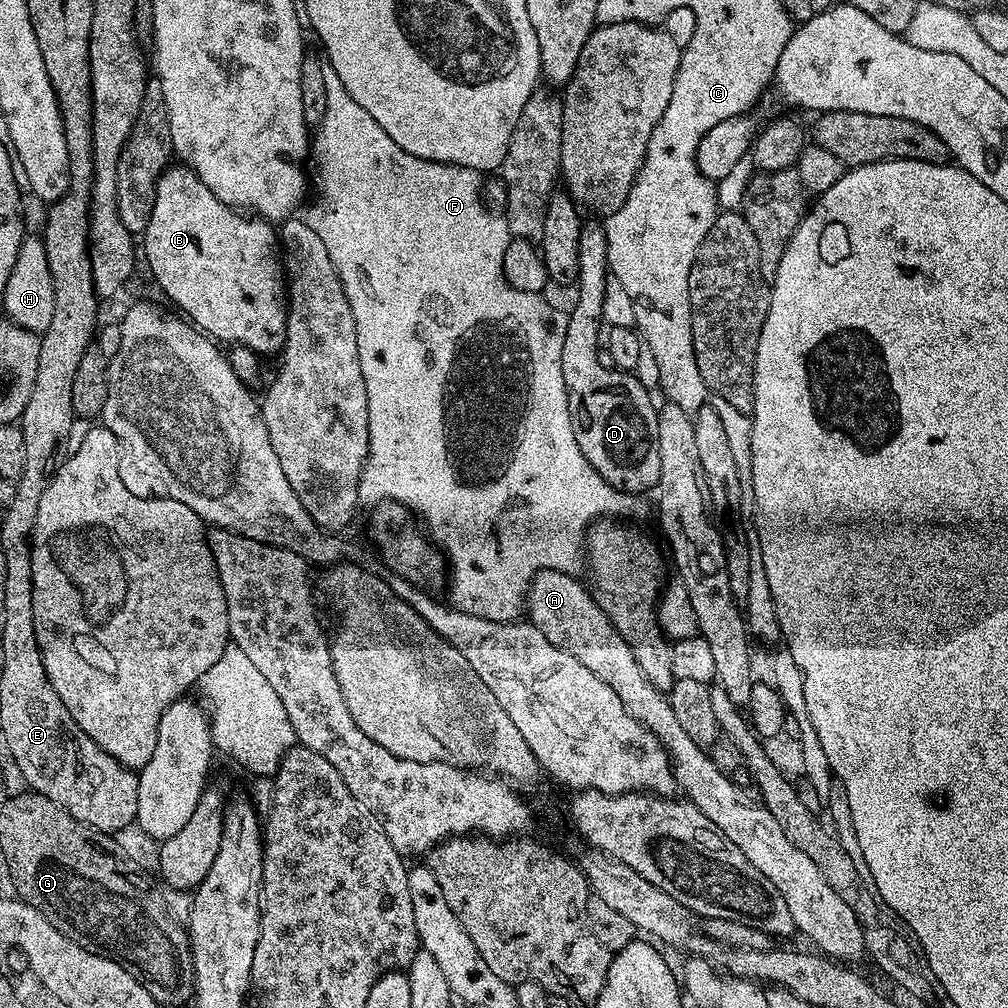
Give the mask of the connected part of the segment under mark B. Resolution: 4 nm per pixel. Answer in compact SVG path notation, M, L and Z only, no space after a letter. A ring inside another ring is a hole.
M169 166L160 175L154 214L150 214L150 226L142 233L142 256L148 259L148 268L157 286L199 331L213 341L225 340L228 346L244 345L264 358L275 352L277 355L284 347L288 329L286 273L282 267L277 229L255 214L245 214L214 198L191 167L179 167Z

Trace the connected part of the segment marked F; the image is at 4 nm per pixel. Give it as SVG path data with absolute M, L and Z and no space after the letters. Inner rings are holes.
M407 152L405 156L400 156L400 168L396 168L396 224L392 224L392 236L388 236L388 232L380 232L380 228L384 228L384 224L380 224L380 220L384 220L384 216L388 216L388 208L384 208L384 204L388 204L388 176L384 176L384 172L380 172L380 180L376 180L376 188L380 188L380 200L376 200L376 204L380 204L380 208L376 208L376 236L348 236L348 240L364 240L364 244L352 244L352 248L360 248L360 252L356 252L356 256L352 256L352 252L344 252L344 256L336 256L334 266L338 278L344 287L346 298L350 302L350 310L354 314L354 330L358 338L358 362L362 366L362 382L366 382L366 406L368 407L368 433L370 434L370 442L368 443L368 462L364 466L364 474L360 478L360 499L368 506L375 506L385 502L395 502L404 504L413 513L420 512L419 519L432 527L432 532L438 539L444 543L443 551L446 553L447 563L452 568L452 600L451 603L459 608L461 612L468 612L472 616L481 616L487 620L516 620L521 615L522 609L526 604L528 595L528 585L535 578L537 572L542 572L546 568L560 568L560 555L565 552L566 555L572 556L576 552L576 547L581 547L582 541L585 539L586 533L597 520L601 518L624 518L620 516L636 516L640 512L641 497L636 494L627 492L619 492L614 486L607 484L602 478L602 474L598 474L598 470L594 470L594 466L590 466L590 462L586 462L586 454L582 454L582 450L578 450L578 438L574 438L574 426L570 418L570 406L568 405L568 391L566 390L566 382L562 378L562 342L566 342L566 326L568 325L567 315L562 311L559 312L552 304L547 304L545 298L538 292L523 292L517 288L511 288L507 280L504 279L504 255L506 254L506 246L513 240L513 235L508 231L508 222L503 215L500 216L496 212L491 212L484 205L484 200L480 197L480 191L484 188L485 177L461 164L447 164L446 162L438 162L437 160L423 160L414 154Z

